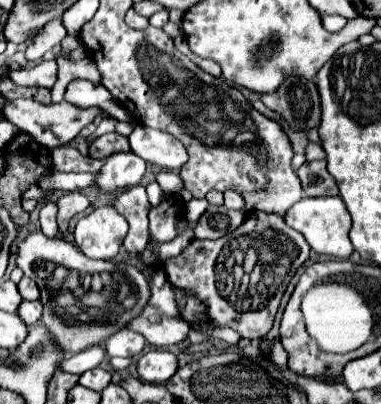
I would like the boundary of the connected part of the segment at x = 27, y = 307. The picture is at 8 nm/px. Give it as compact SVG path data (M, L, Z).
M23 301L17 309L19 317L27 323L27 325L33 325L39 321L39 315L41 315L41 303L39 301Z

